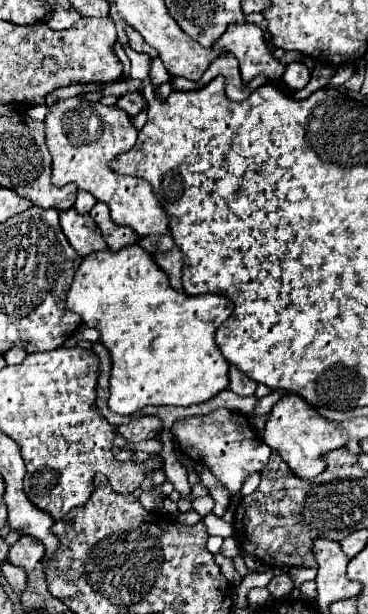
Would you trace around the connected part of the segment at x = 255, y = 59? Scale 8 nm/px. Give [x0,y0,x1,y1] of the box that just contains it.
[216,24,284,84]

